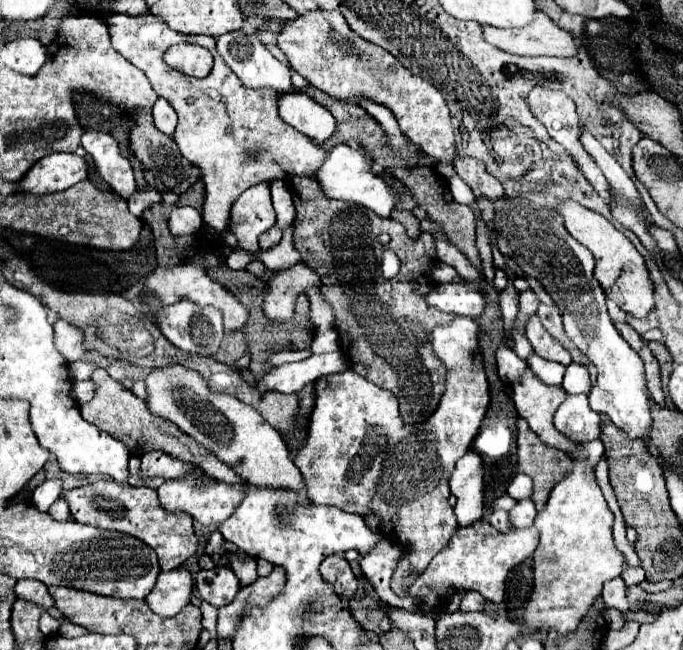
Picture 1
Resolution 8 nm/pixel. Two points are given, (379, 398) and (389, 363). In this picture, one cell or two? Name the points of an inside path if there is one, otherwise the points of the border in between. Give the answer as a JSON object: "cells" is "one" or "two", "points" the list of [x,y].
{"cells":"two","points":[[348,368],[363,374],[365,379],[368,379],[371,383],[391,391],[399,404],[403,421],[407,425],[419,426]]}

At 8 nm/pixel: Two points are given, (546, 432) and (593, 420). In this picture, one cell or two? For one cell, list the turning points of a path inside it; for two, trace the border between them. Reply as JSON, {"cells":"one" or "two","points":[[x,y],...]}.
{"cells":"two","points":[[568,394],[567,400],[560,404],[555,413],[554,426],[557,428],[557,431],[563,433],[572,442],[582,444]]}

